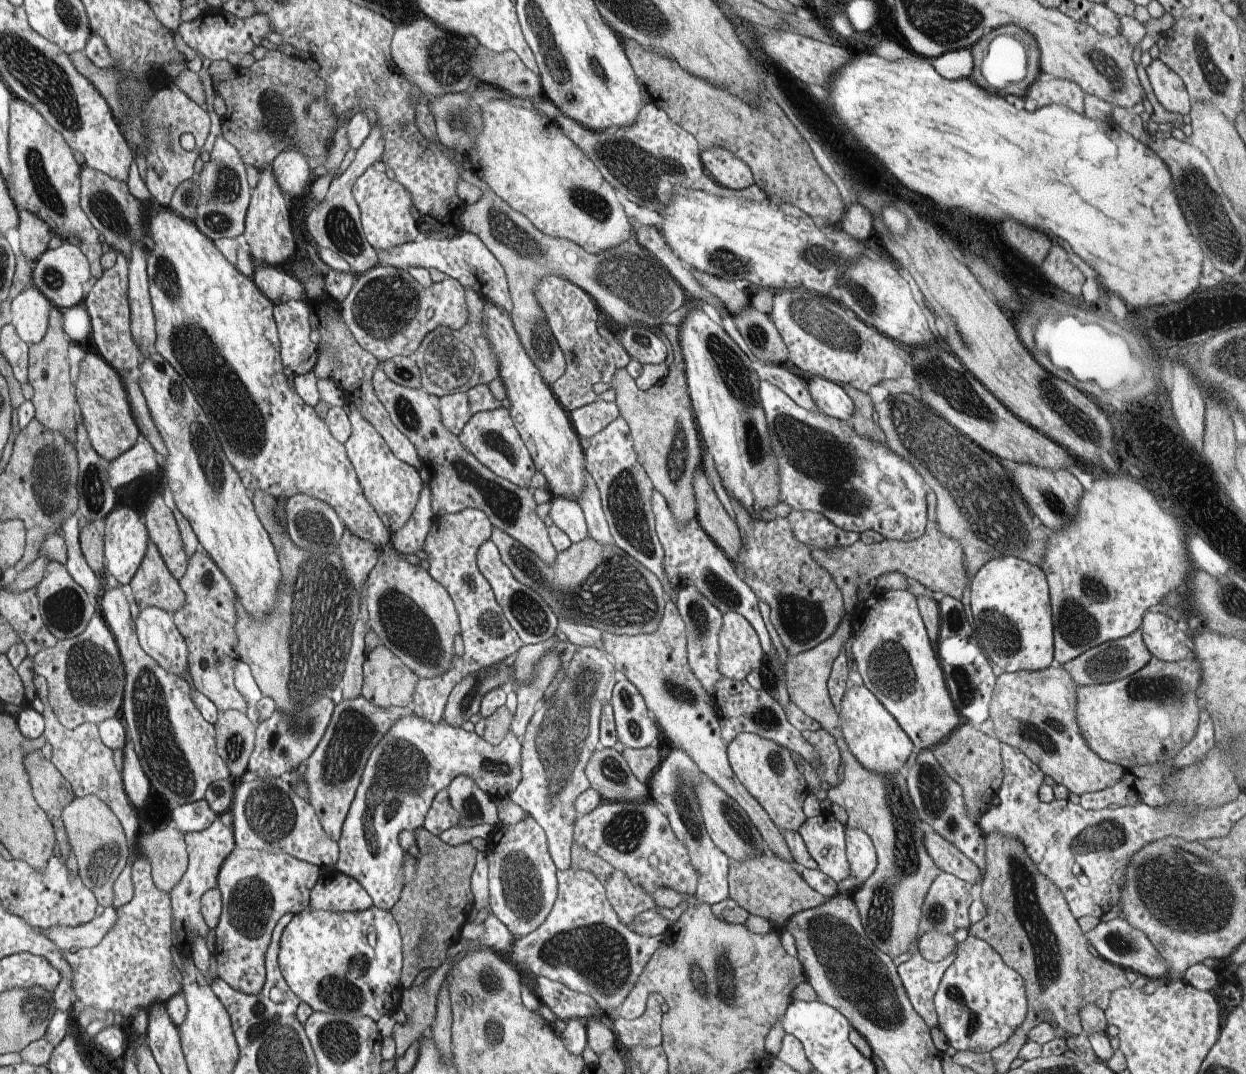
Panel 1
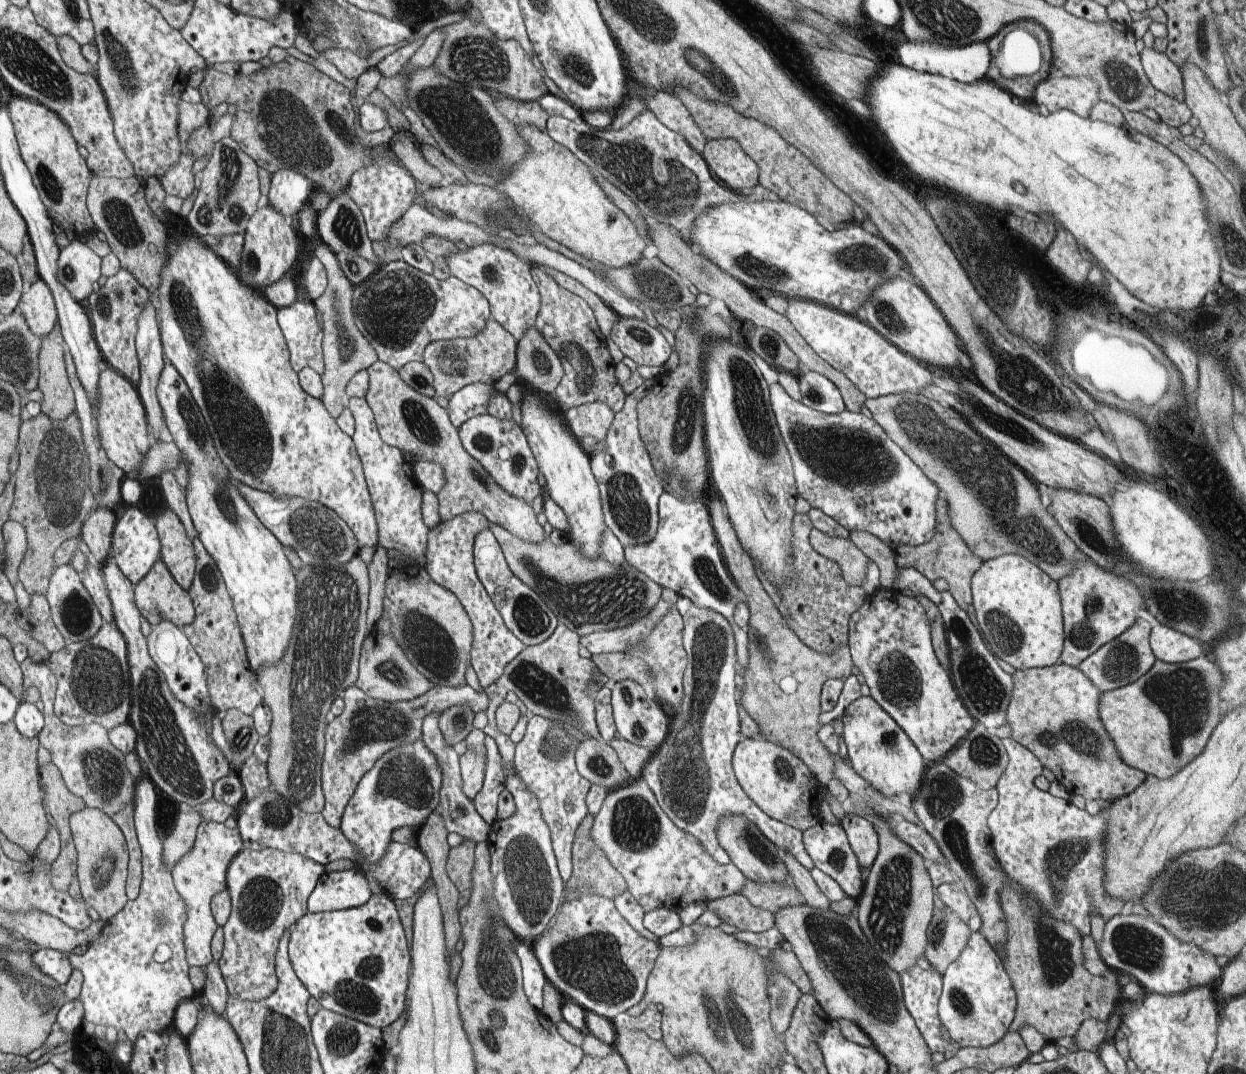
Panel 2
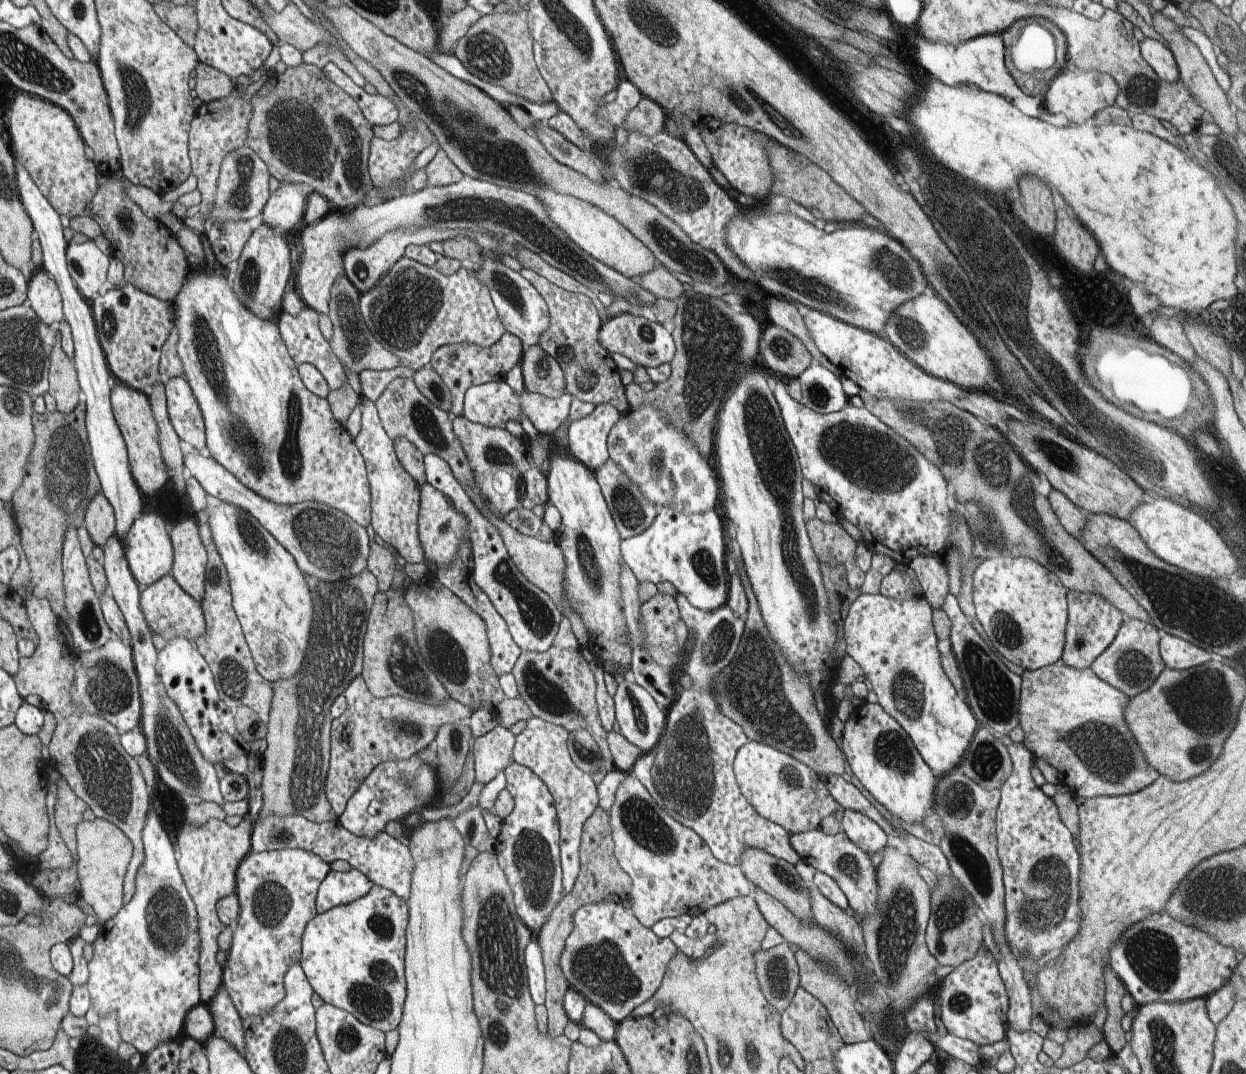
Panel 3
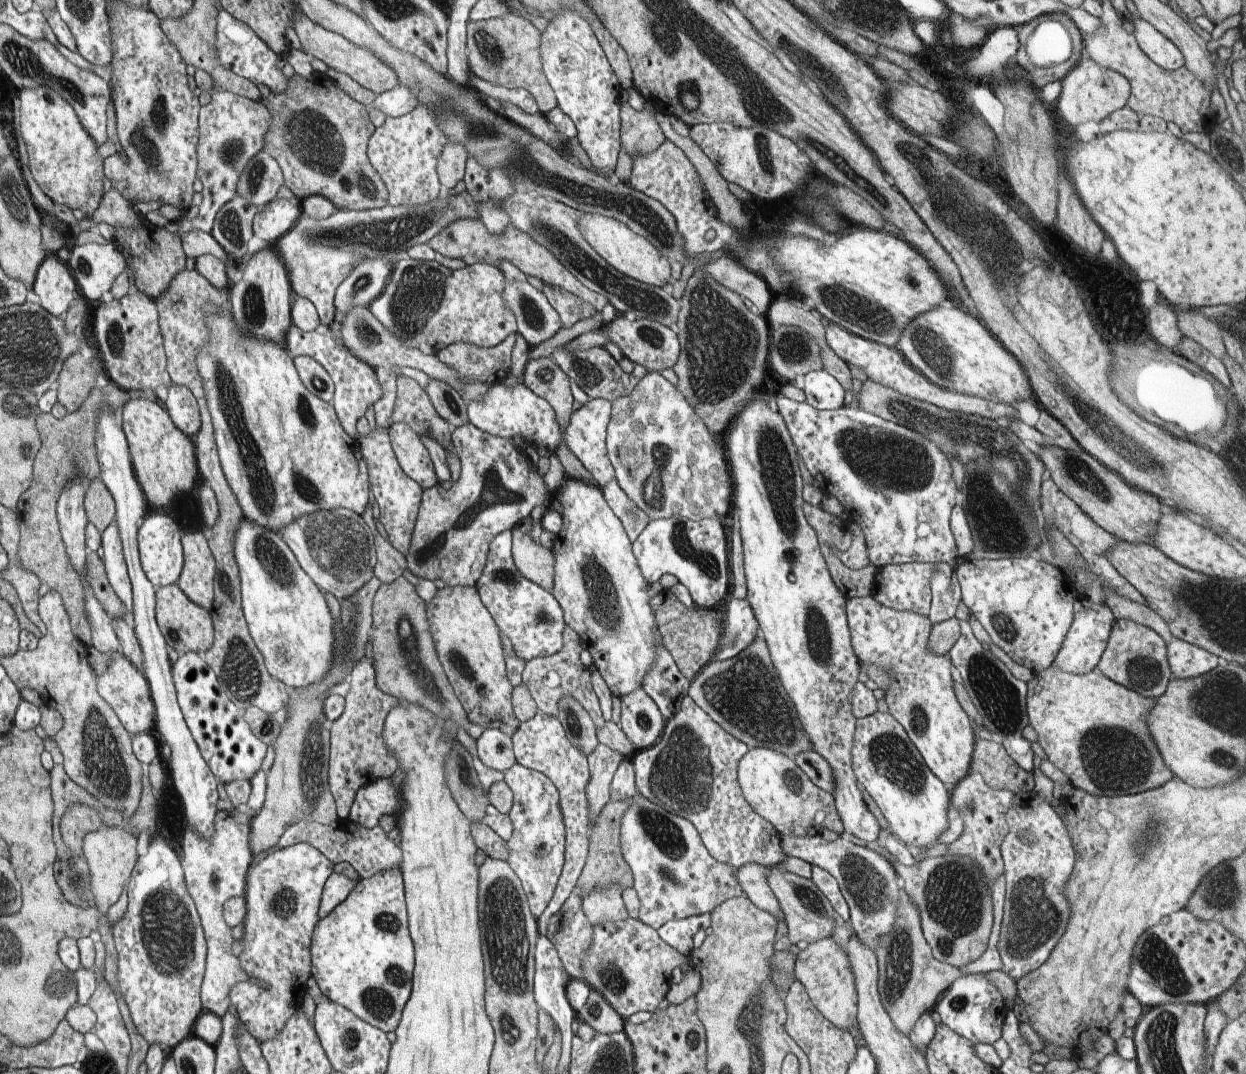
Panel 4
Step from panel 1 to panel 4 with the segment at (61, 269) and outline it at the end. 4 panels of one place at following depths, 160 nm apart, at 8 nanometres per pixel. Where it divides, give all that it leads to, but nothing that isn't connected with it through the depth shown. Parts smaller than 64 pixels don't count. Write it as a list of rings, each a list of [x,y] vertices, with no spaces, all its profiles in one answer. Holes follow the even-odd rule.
[[[112,242],[106,246],[98,243],[76,245],[65,258],[79,281],[81,294],[90,300],[98,300],[108,292],[126,268],[126,258],[121,250],[112,246]]]

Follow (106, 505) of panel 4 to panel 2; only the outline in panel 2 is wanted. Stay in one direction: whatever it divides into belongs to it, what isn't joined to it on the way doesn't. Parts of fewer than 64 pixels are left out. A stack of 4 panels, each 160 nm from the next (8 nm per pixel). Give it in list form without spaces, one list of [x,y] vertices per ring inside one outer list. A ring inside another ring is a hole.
[[[95,507],[88,515],[80,536],[82,541],[101,564],[111,554],[111,538],[116,524],[116,511],[106,507]]]

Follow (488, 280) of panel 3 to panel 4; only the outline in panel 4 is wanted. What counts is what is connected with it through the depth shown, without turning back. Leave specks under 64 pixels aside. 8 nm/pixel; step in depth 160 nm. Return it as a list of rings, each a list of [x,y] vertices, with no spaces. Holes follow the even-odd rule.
[[[506,280],[503,290],[503,299],[511,308],[517,320],[517,333],[522,335],[530,348],[538,346],[541,342],[552,338],[563,326],[560,315],[548,302],[546,295],[527,282],[511,283]]]

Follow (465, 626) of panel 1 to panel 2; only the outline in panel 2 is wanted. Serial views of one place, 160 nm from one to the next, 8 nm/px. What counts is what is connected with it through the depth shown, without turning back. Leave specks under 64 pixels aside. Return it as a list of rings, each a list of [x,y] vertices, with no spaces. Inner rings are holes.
[[[468,511],[459,514],[450,520],[440,522],[430,530],[425,552],[427,558],[425,569],[432,580],[454,593],[472,621],[471,666],[484,689],[493,685],[502,676],[506,665],[525,647],[525,644],[506,628],[502,616],[475,571],[473,557],[475,536],[488,526],[489,520],[480,513]],[[432,713],[423,720],[423,743],[431,750],[432,754],[436,756],[440,766],[443,770],[443,790],[440,791],[440,806],[439,813],[445,822],[446,830],[460,834],[463,840],[474,841],[476,844],[486,842],[490,825],[478,814],[474,801],[469,799],[462,790],[463,780],[460,778],[461,768],[459,765],[459,749],[450,746],[444,738],[443,732],[439,727],[440,713]]]

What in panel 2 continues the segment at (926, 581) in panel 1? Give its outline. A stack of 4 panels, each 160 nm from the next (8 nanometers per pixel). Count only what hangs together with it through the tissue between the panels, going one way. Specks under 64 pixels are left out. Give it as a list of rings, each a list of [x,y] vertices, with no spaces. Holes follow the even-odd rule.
[[[939,492],[937,502],[937,525],[936,532],[923,545],[902,544],[894,548],[894,561],[898,567],[914,567],[920,572],[920,578],[928,580],[932,584],[937,578],[944,578],[948,583],[949,591],[952,593],[954,600],[960,605],[960,608],[966,610],[973,601],[971,595],[971,578],[974,573],[981,567],[983,559],[976,556],[971,548],[964,542],[963,537],[955,528],[952,528],[951,520],[948,516],[947,497],[944,492]],[[812,529],[809,532],[812,548],[839,564],[844,580],[852,586],[860,587],[865,581],[869,558],[849,538],[831,537]]]

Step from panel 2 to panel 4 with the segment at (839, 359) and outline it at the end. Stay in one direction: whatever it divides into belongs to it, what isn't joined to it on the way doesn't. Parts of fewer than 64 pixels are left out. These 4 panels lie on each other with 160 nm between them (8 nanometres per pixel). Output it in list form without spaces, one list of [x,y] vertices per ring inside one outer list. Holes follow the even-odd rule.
[[[830,323],[830,328],[825,330],[825,337],[828,346],[848,364],[854,364],[858,368],[862,368],[867,374],[868,379],[874,380],[878,384],[883,384],[888,388],[897,390],[903,395],[920,399],[934,406],[949,411],[962,411],[970,415],[978,415],[986,417],[993,421],[1004,422],[1005,418],[1011,418],[1011,410],[1002,402],[992,402],[972,395],[963,395],[956,391],[949,391],[935,384],[932,384],[922,373],[917,371],[910,363],[907,362],[903,354],[896,350],[895,347],[887,347],[880,343],[859,337],[858,335],[848,332],[840,325]]]

